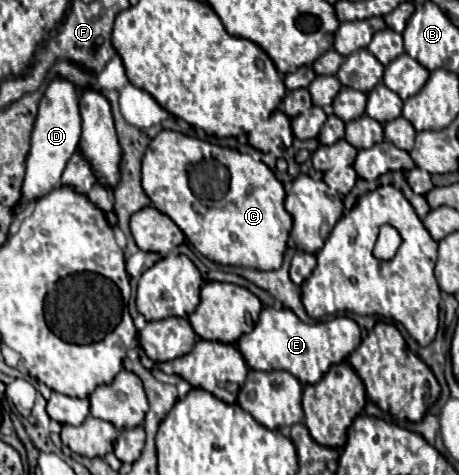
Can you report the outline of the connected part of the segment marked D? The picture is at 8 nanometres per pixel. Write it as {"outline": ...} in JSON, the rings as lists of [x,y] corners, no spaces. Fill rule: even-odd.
{"outline":[[[56,76],[40,100],[40,110],[38,110],[38,118],[36,118],[34,132],[30,138],[30,154],[28,154],[26,176],[24,176],[24,186],[22,186],[24,198],[20,202],[20,206],[16,208],[16,212],[20,212],[28,200],[40,198],[40,196],[48,194],[48,190],[52,190],[52,186],[60,184],[62,172],[68,164],[68,158],[78,148],[78,142],[80,142],[78,90],[70,80]]]}

